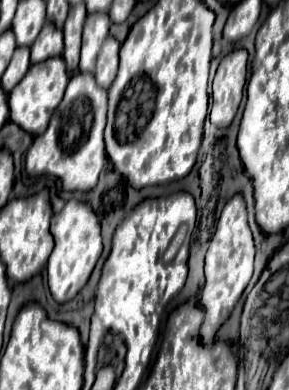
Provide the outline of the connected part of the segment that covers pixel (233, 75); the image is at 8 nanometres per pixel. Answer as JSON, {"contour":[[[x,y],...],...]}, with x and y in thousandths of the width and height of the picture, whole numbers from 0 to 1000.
{"contour":[[[820,126],[785,136],[737,197],[737,274],[730,315],[751,326],[785,326],[834,264],[841,223],[855,208],[855,131]]]}

